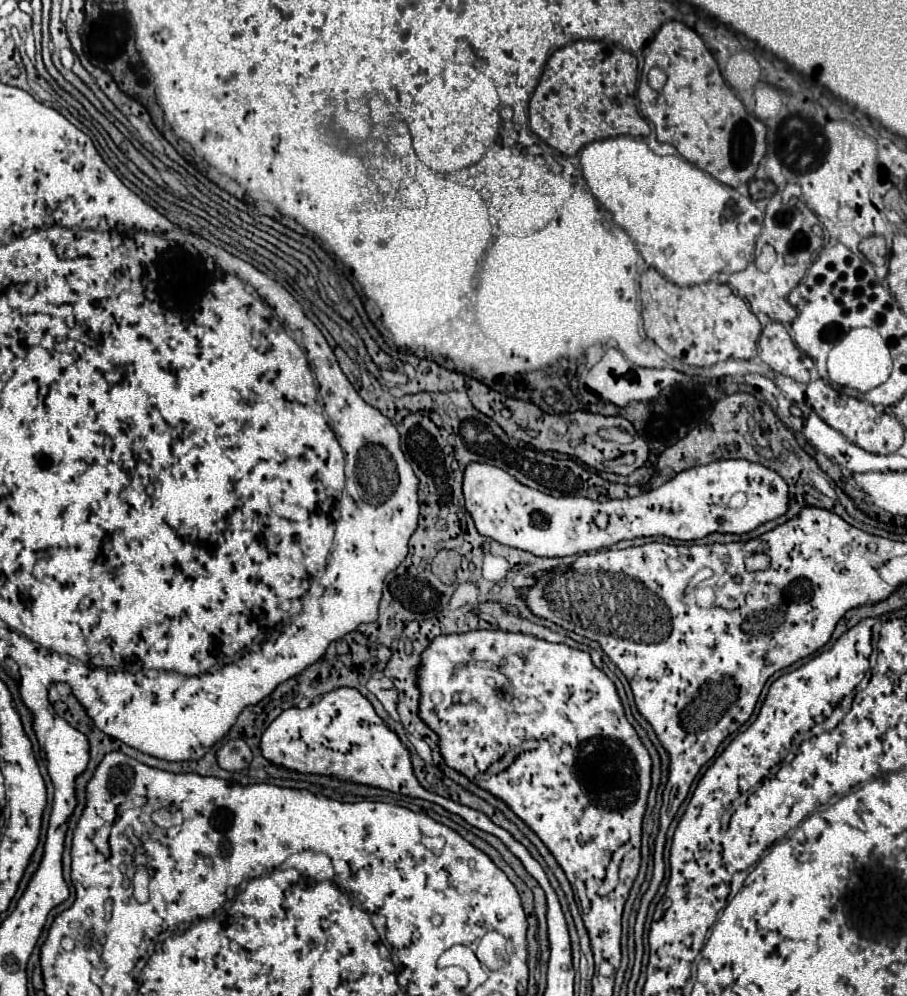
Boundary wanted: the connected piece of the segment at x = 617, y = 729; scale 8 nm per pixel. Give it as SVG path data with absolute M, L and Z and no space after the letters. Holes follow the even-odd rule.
M470 630L466 634L438 636L422 652L422 666L418 666L416 674L420 690L418 716L438 734L438 748L446 766L466 776L478 788L490 792L494 798L502 800L518 818L522 818L554 854L568 880L584 880L590 898L590 924L584 926L590 936L594 960L598 966L602 960L606 960L618 968L622 958L620 922L624 902L640 866L642 818L652 786L652 760L636 730L624 716L614 682L594 666L590 654L584 650L570 648L566 644L552 644L522 632L504 630ZM490 650L498 650L498 660L490 660ZM516 652L522 652L528 662L522 664L522 660L516 658ZM490 684L496 684L494 688L500 692L492 692ZM490 706L496 706L496 710L502 714L490 716ZM526 740L534 740L538 746L518 754L510 768L492 776L490 780L474 780L478 774L478 754L482 754L482 770L488 770L494 762L502 760L504 754L522 746ZM622 846L626 846L628 852L620 860L618 886L610 894L602 896L600 886L606 878L606 868L612 862L614 852Z

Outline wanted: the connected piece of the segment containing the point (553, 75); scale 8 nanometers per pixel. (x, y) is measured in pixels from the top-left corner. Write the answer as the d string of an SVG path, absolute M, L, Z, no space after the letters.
M578 40L572 42L560 50L556 50L546 68L544 74L536 86L536 92L530 100L530 128L536 136L540 136L548 146L556 148L564 156L574 156L578 150L582 150L586 144L604 140L604 138L616 138L616 136L636 136L646 138L650 134L648 122L638 114L638 106L634 102L634 90L638 84L638 62L634 68L634 56L622 48L618 48L614 42L608 40Z

